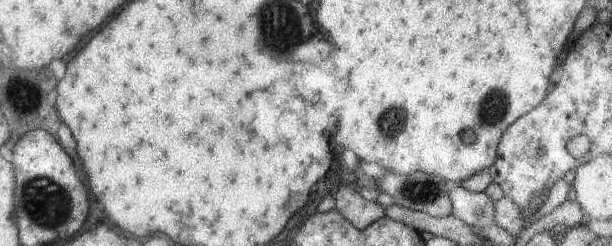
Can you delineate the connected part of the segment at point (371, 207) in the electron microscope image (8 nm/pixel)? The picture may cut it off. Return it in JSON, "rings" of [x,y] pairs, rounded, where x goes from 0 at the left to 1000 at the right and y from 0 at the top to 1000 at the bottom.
{"rings":[[[575,748],[560,756],[546,793],[551,850],[580,927],[593,935],[627,878],[627,841],[616,817],[601,817],[587,793],[587,768]]]}

